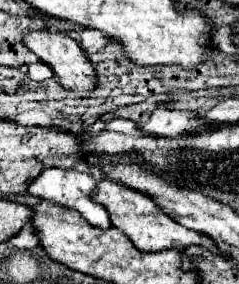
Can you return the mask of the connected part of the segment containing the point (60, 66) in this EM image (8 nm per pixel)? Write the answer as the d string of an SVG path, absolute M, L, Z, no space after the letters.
M28 30L24 32L24 44L42 60L46 62L54 74L60 78L60 84L64 88L80 92L80 96L88 96L88 90L94 88L94 68L88 60L86 52L78 46L76 40L72 40L66 32L50 32L50 30Z

